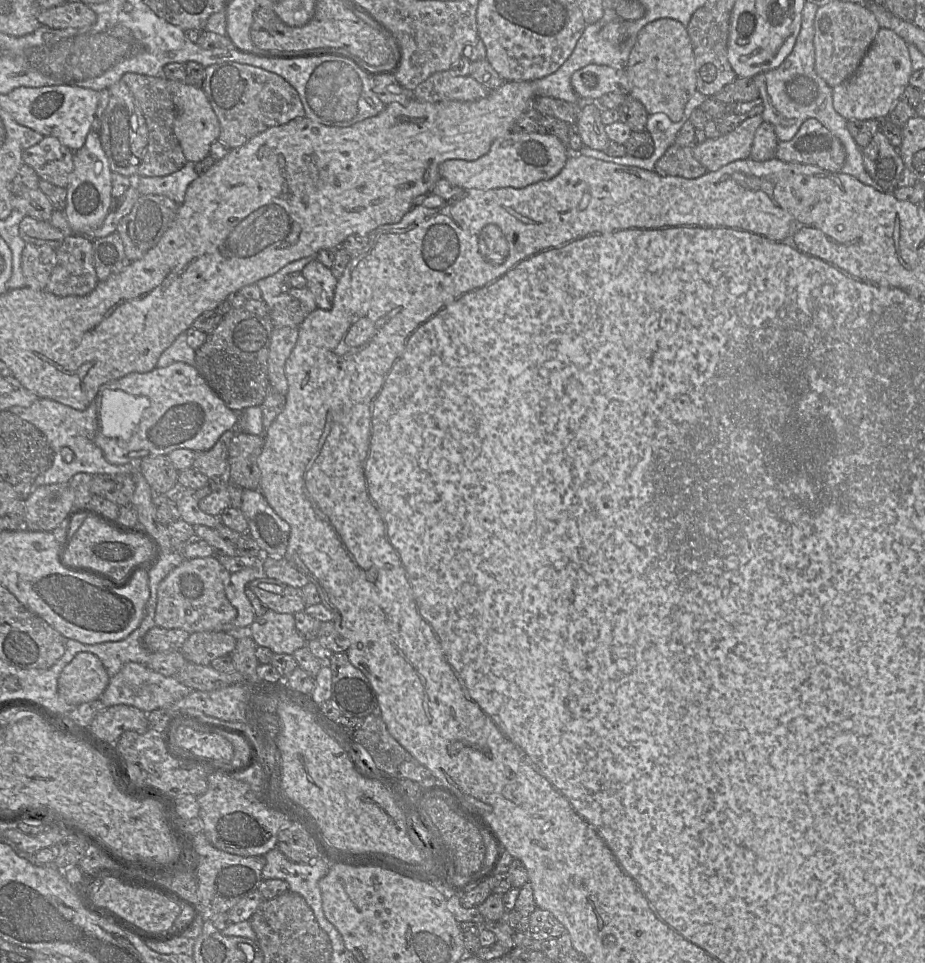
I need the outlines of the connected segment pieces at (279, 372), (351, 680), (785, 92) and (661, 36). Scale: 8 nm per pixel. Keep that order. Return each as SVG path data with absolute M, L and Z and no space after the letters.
M274 327L268 357L268 379L271 389L286 396L288 381L285 364L298 339L299 328Z
M346 652L333 653L329 666L332 671L332 697L345 717L365 718L378 707L377 697L367 677L349 660Z
M805 2L802 11L800 33L792 52L782 64L770 71L753 77L762 100L762 118L774 126L779 141L789 141L807 119L816 119L833 133L843 144L846 159L840 172L849 174L865 185L878 191L884 191L864 168L862 149L857 145L847 128L847 120L839 115L833 107L832 89L815 71L814 19L819 6Z
M670 18L647 24L637 36L626 65L630 96L640 101L648 114L663 113L678 122L696 89L695 60L687 29Z

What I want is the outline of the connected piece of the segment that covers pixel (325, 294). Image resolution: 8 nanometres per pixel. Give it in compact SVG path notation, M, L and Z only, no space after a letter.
M313 260L302 269L301 273L307 280L306 287L313 293L317 307L330 310L338 282L331 270L318 260Z

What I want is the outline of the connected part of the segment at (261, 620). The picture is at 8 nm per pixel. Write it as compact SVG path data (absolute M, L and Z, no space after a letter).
M268 609L262 616L256 616L248 634L258 646L271 649L277 654L290 654L307 645L307 640L295 626L294 614L277 613Z

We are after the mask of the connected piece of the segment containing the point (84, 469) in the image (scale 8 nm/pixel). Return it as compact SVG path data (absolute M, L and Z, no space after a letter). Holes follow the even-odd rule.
M38 398L30 407L13 406L7 410L39 429L54 452L52 465L34 479L33 489L41 485L68 483L77 473L91 475L132 474L136 469L132 463L116 465L108 462L102 450L94 443L94 437L98 429L96 400L85 410L76 410L46 398ZM63 447L68 447L73 451L74 458L70 463L62 459L61 449Z

